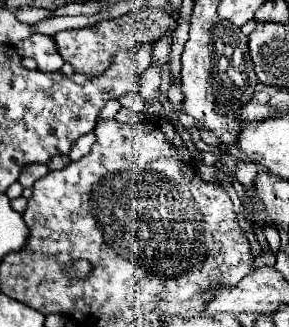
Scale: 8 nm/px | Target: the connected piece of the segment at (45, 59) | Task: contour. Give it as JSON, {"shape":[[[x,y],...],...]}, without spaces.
{"shape":[[[33,33],[29,39],[17,45],[17,53],[22,58],[35,59],[39,71],[59,71],[63,65],[63,59],[59,57],[55,43],[49,35]]]}

